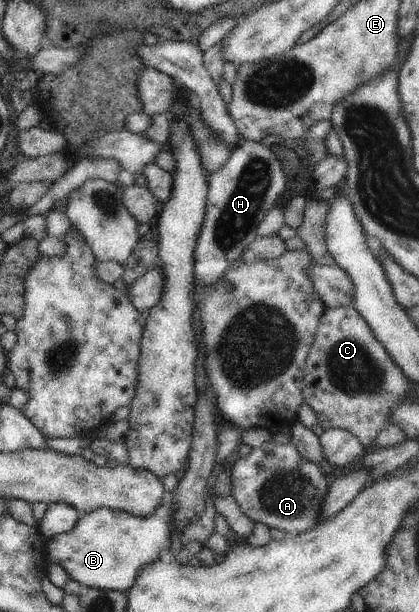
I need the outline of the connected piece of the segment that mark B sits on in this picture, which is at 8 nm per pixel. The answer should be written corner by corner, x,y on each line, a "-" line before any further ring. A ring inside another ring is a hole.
168,494
149,518
137,518
127,512
100,508
84,513
73,530
58,534
46,542
46,563
62,567
70,579
86,588
128,591
142,566
158,560
160,551
169,549
170,526
173,526
175,504

